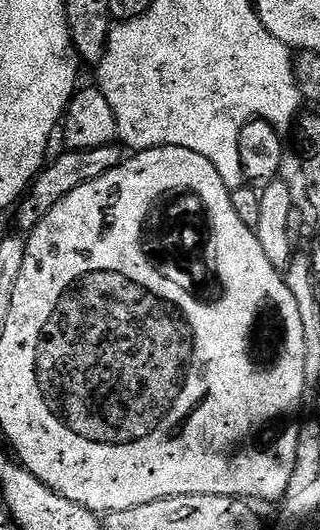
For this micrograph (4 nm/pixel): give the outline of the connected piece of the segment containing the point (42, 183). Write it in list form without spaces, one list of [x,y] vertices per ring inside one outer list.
[[[118,142],[106,143],[97,149],[85,149],[84,151],[63,149],[63,152],[56,159],[54,156],[36,175],[34,183],[31,184],[23,198],[19,200],[17,212],[19,211],[20,229],[18,228],[18,230],[29,233],[37,224],[45,221],[45,213],[49,213],[49,209],[53,209],[53,205],[57,205],[57,201],[69,197],[69,193],[73,193],[73,189],[77,189],[83,183],[88,183],[105,173],[109,173],[109,169],[120,167],[124,158],[124,148]]]

